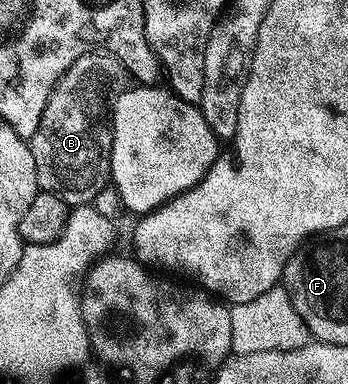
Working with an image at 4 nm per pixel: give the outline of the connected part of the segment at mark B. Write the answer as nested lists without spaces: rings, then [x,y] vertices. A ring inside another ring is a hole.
[[[92,51],[81,55],[69,67],[69,71],[65,71],[65,75],[61,75],[61,79],[53,87],[53,91],[49,95],[49,103],[45,103],[45,111],[41,115],[41,119],[37,123],[37,131],[30,134],[29,144],[31,146],[31,154],[33,155],[33,163],[37,167],[37,183],[40,190],[44,193],[57,193],[62,201],[66,201],[68,206],[74,207],[77,205],[86,205],[94,202],[95,196],[108,188],[111,178],[111,148],[113,147],[112,133],[112,102],[120,92],[126,89],[129,85],[129,74],[126,67],[118,61],[111,53],[106,51]]]

